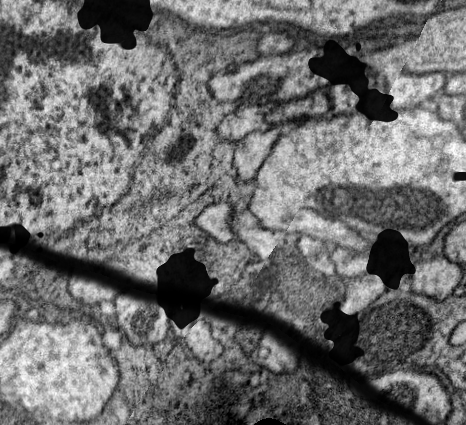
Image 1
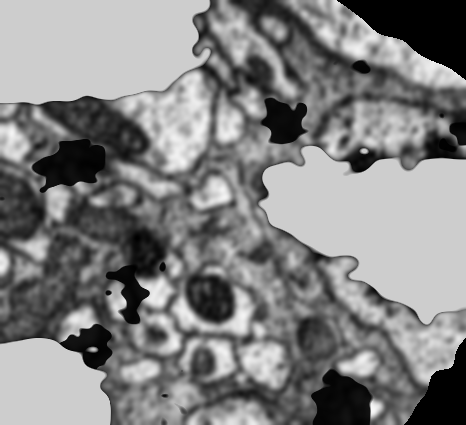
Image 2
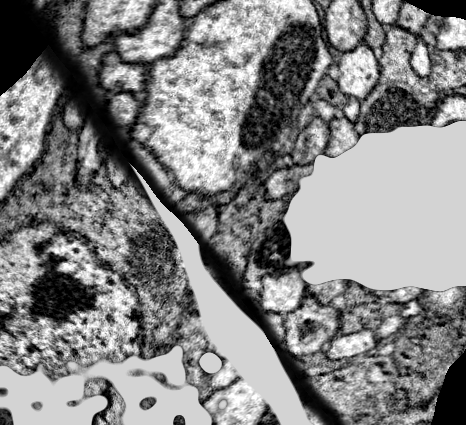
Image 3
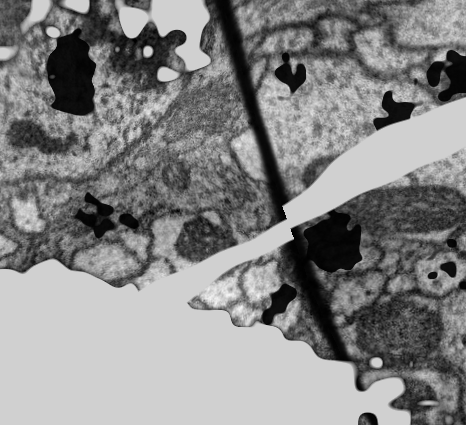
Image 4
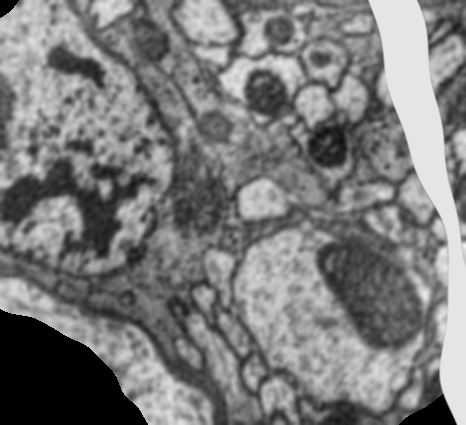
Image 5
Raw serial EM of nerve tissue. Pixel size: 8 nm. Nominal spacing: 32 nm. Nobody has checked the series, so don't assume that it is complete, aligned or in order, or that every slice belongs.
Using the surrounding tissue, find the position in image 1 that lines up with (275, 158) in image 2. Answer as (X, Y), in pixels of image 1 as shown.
(194, 153)

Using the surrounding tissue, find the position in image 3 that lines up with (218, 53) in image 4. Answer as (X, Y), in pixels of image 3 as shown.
(97, 225)

